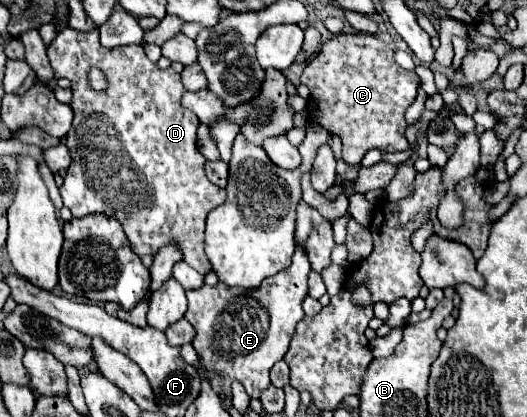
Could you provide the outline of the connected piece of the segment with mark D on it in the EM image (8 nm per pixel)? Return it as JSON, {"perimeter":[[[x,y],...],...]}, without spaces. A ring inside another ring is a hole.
{"perimeter":[[[66,26],[48,46],[48,58],[54,68],[54,78],[68,78],[72,82],[74,94],[70,104],[74,110],[74,122],[66,136],[72,164],[64,184],[60,186],[64,206],[70,208],[74,218],[82,218],[94,212],[110,214],[116,218],[138,256],[154,254],[158,248],[176,242],[184,254],[184,262],[200,274],[206,274],[210,270],[210,262],[204,252],[206,218],[226,200],[226,190],[214,186],[204,174],[206,158],[196,146],[196,130],[200,122],[194,112],[182,108],[182,96],[186,90],[182,88],[180,74],[176,74],[172,68],[160,70],[158,64],[148,60],[142,46],[130,44],[114,50],[104,48],[100,44],[98,28],[90,32],[74,32],[74,28]],[[90,68],[104,72],[108,80],[106,90],[98,92],[90,88]]]}

